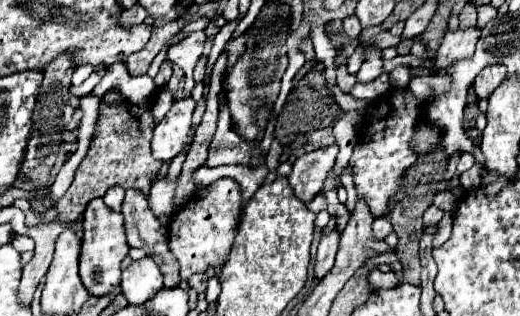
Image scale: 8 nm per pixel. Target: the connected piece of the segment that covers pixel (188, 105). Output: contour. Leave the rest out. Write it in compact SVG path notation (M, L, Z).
M192 97L174 101L168 115L154 127L152 137L152 155L162 163L172 163L182 151L190 151L194 137L190 137L192 129L192 113L196 109L196 101Z

